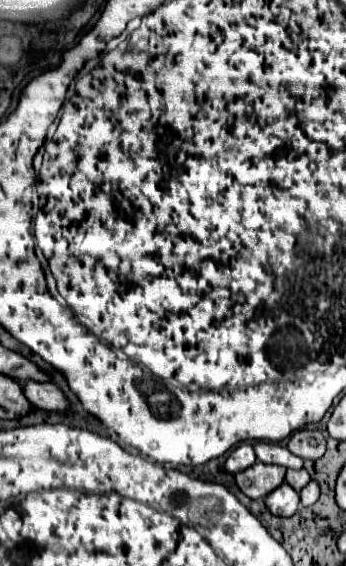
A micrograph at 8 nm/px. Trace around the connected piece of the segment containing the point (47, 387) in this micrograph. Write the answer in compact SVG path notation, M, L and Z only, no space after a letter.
M28 381L28 383L24 383L24 393L26 393L28 401L38 409L52 411L52 413L54 411L58 411L58 413L70 411L70 401L56 383Z

